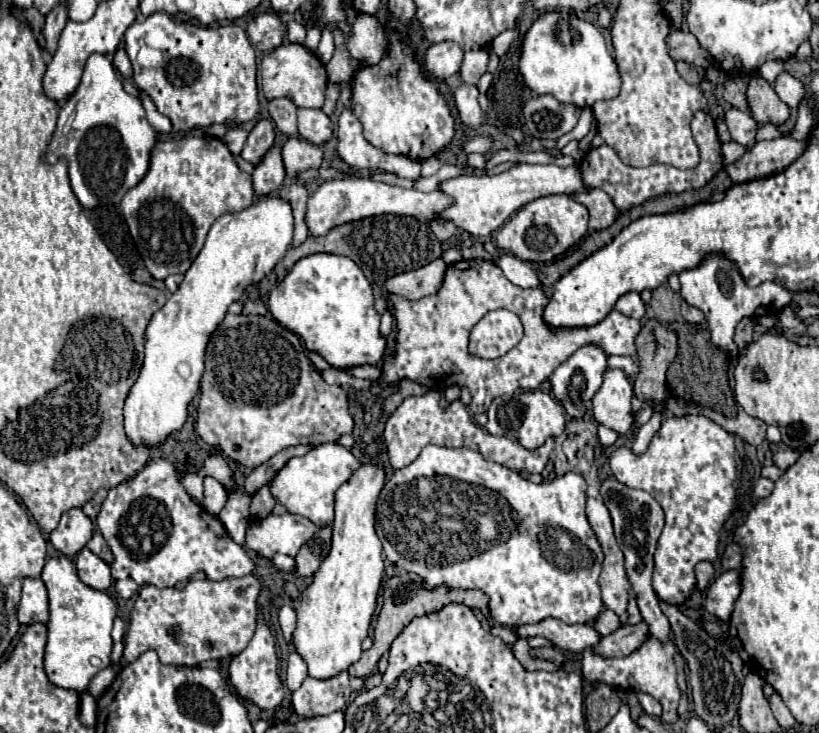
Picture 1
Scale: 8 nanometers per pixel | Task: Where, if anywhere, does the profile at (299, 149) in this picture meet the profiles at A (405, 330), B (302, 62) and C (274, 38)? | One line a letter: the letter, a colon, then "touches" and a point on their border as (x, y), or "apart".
A: apart
B: apart
C: apart

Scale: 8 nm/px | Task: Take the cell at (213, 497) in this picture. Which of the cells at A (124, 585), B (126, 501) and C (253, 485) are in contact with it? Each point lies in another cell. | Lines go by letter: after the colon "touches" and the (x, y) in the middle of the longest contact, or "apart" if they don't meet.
A: apart
B: touches (208, 511)
C: apart

